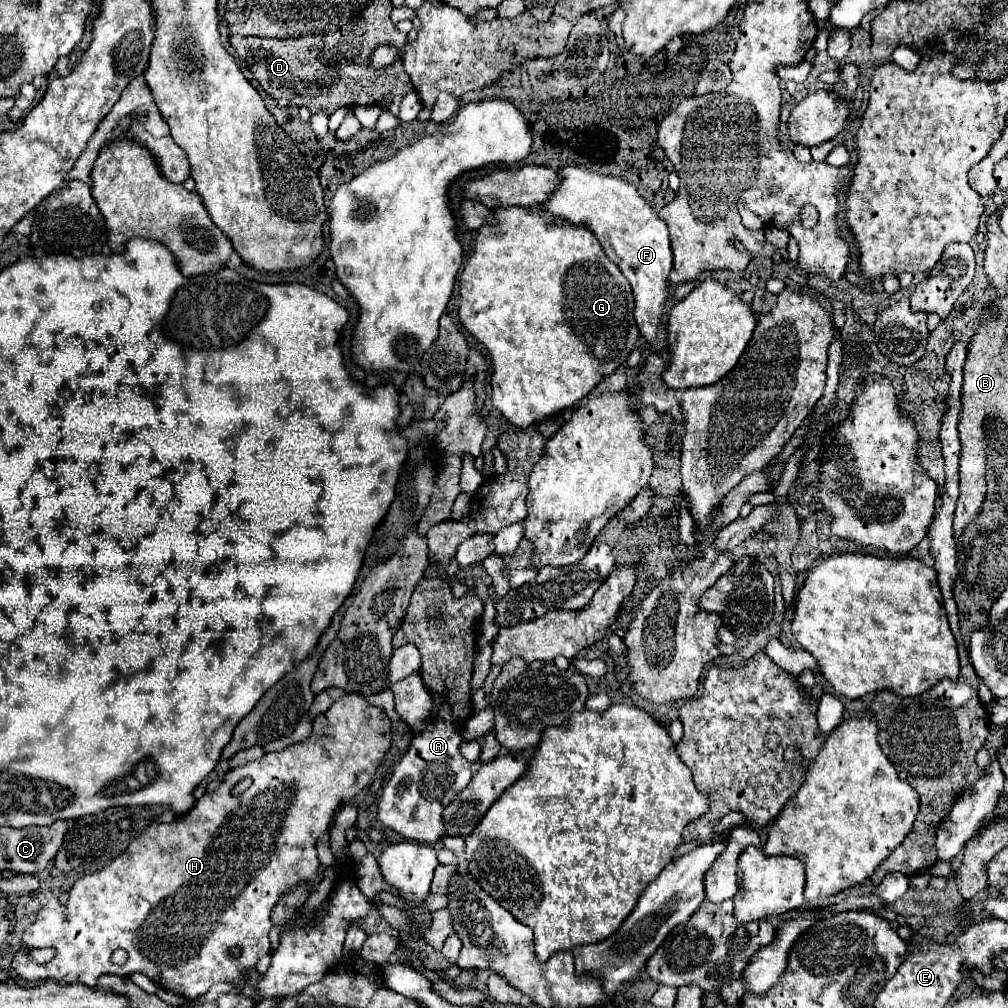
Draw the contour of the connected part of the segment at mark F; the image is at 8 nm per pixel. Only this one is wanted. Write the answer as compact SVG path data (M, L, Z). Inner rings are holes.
M562 167L558 169L560 181L558 187L552 191L552 197L548 197L546 203L540 203L542 209L546 209L550 215L566 219L574 225L584 225L588 227L596 239L600 241L604 253L612 259L612 263L616 263L622 271L622 275L628 279L632 293L634 293L634 319L638 323L638 329L642 333L642 337L646 337L646 341L652 345L652 349L660 351L666 349L666 331L662 327L662 319L664 319L664 305L666 299L670 297L668 293L668 273L672 269L672 249L670 249L670 239L668 239L668 227L666 223L658 217L658 213L640 197L638 189L624 181L624 179L616 179L616 177L608 177L608 175L600 175L600 173L592 173L580 167ZM660 337L662 341L656 343L654 339Z

